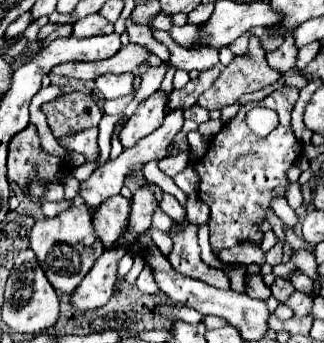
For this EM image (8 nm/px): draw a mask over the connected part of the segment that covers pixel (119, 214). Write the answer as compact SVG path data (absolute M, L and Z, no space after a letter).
M121 194L107 198L93 210L93 228L105 248L115 246L123 234L123 226L127 226L127 210L129 200Z

